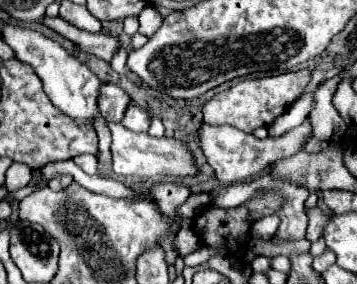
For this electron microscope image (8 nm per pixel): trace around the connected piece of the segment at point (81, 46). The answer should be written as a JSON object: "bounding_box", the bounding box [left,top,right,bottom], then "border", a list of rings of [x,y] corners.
{"bounding_box":[42,16,120,62],"border":[[[44,16],[42,20],[44,26],[48,26],[50,30],[58,32],[60,36],[64,36],[66,40],[74,42],[78,46],[78,50],[84,50],[88,54],[94,54],[106,62],[110,62],[110,58],[114,56],[116,48],[120,46],[116,38],[112,38],[110,34],[88,34],[84,30],[78,30],[76,26],[68,24],[66,20],[62,20],[60,16],[56,18],[50,18],[50,16]]]}

